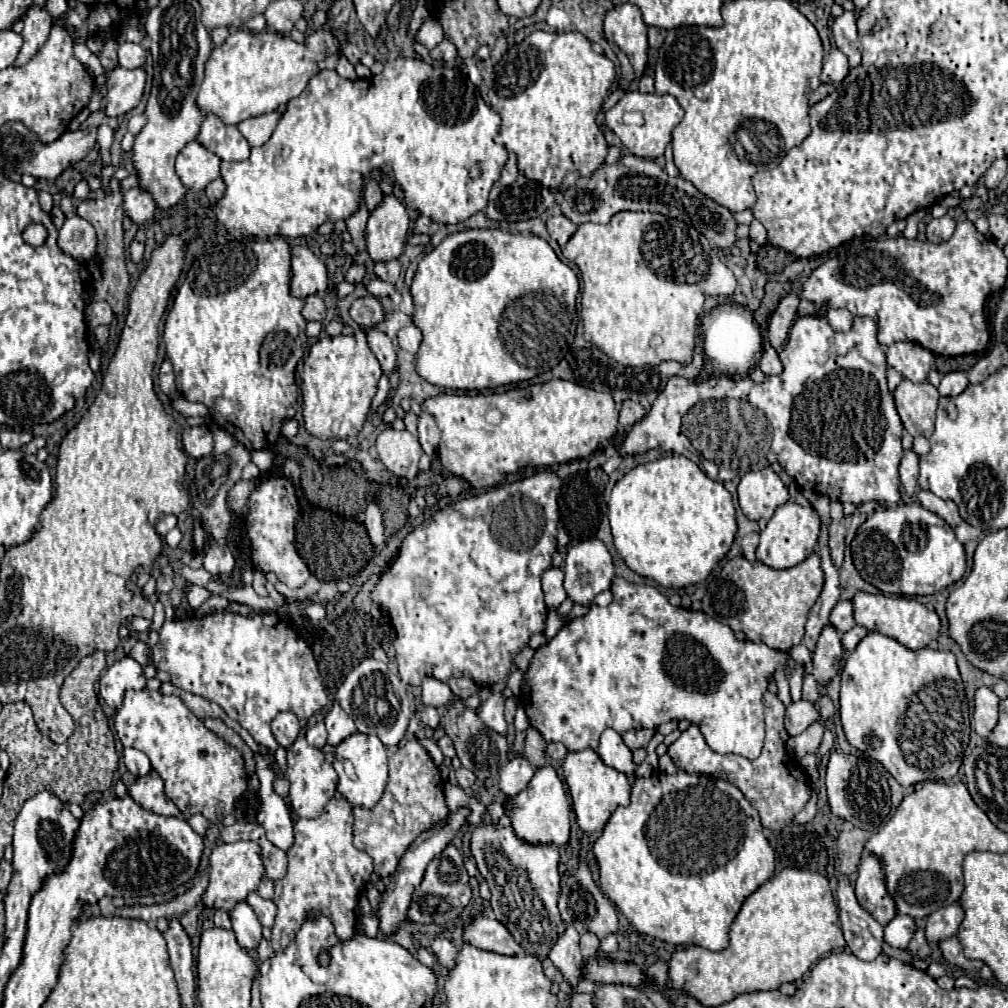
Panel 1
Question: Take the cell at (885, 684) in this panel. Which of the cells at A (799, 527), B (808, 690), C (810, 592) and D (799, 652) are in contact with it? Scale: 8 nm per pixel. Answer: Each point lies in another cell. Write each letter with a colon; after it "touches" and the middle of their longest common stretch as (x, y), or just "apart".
A: apart
B: apart
C: apart
D: apart

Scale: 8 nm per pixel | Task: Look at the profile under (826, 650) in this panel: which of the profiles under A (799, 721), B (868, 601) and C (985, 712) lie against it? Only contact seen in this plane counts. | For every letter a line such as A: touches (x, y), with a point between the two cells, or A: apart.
A: apart
B: apart
C: apart

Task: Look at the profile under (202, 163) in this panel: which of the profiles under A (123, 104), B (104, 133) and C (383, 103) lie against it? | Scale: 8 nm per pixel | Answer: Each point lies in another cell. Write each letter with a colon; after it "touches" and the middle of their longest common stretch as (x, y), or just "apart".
A: apart
B: apart
C: touches (220, 168)

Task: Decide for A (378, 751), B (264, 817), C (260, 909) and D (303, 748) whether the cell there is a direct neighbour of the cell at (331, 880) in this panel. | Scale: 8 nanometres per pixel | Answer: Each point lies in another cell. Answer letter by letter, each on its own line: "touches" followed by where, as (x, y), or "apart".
A: touches (347, 801)
B: touches (293, 837)
C: touches (276, 912)
D: touches (316, 816)

